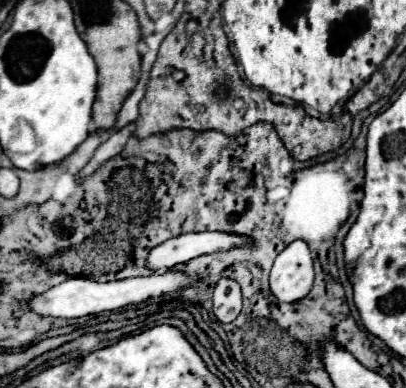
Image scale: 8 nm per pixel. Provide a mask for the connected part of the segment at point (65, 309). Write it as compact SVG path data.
M155 272L147 278L127 278L127 280L115 280L115 282L95 282L89 278L69 278L49 290L45 290L43 294L37 294L35 298L31 298L31 302L27 306L31 306L31 310L35 310L35 314L39 316L57 316L57 318L79 318L79 316L89 316L89 314L101 314L101 312L109 312L109 310L121 310L129 304L139 304L145 302L149 298L161 296L161 294L169 294L175 292L179 288L191 286L193 280L183 274L183 272Z

